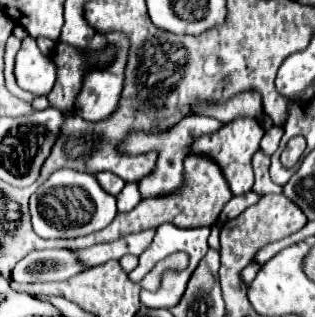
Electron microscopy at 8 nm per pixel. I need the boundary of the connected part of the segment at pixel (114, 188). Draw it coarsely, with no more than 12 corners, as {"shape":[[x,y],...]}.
{"shape":[[97,173],[95,179],[109,195],[117,195],[125,181],[113,173]]}

